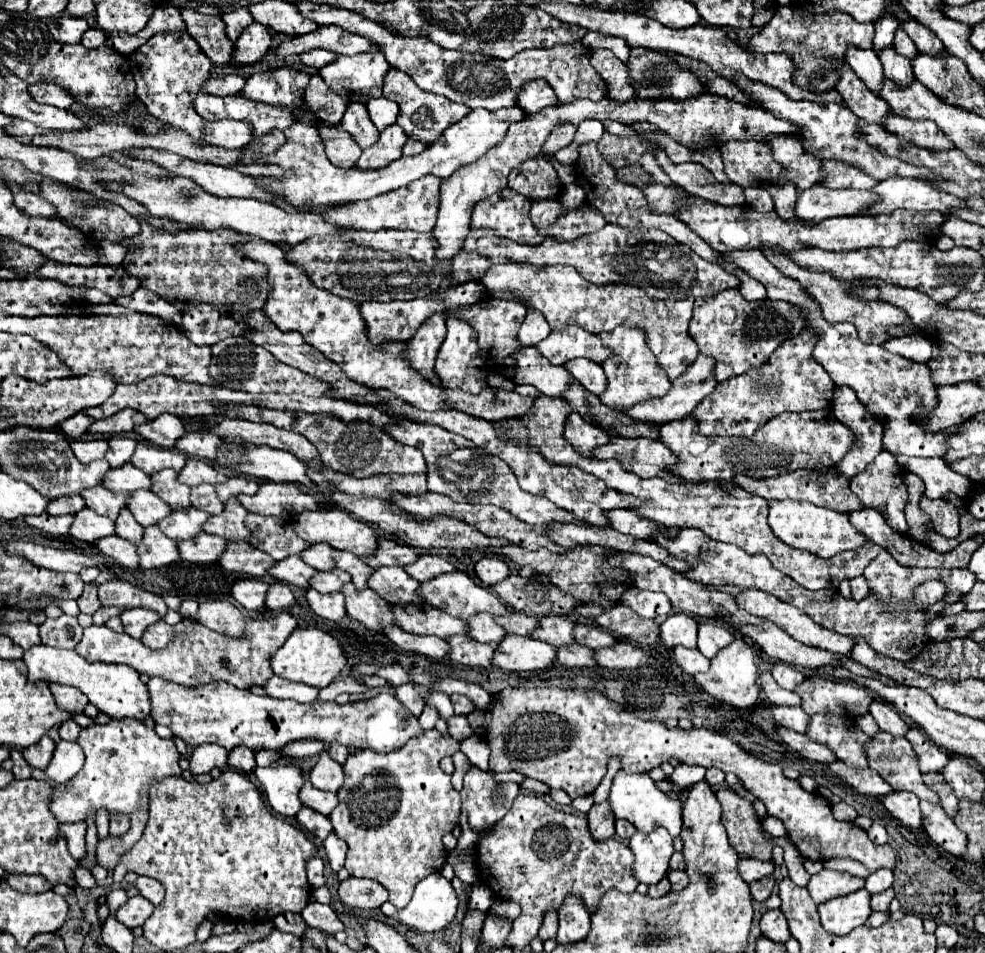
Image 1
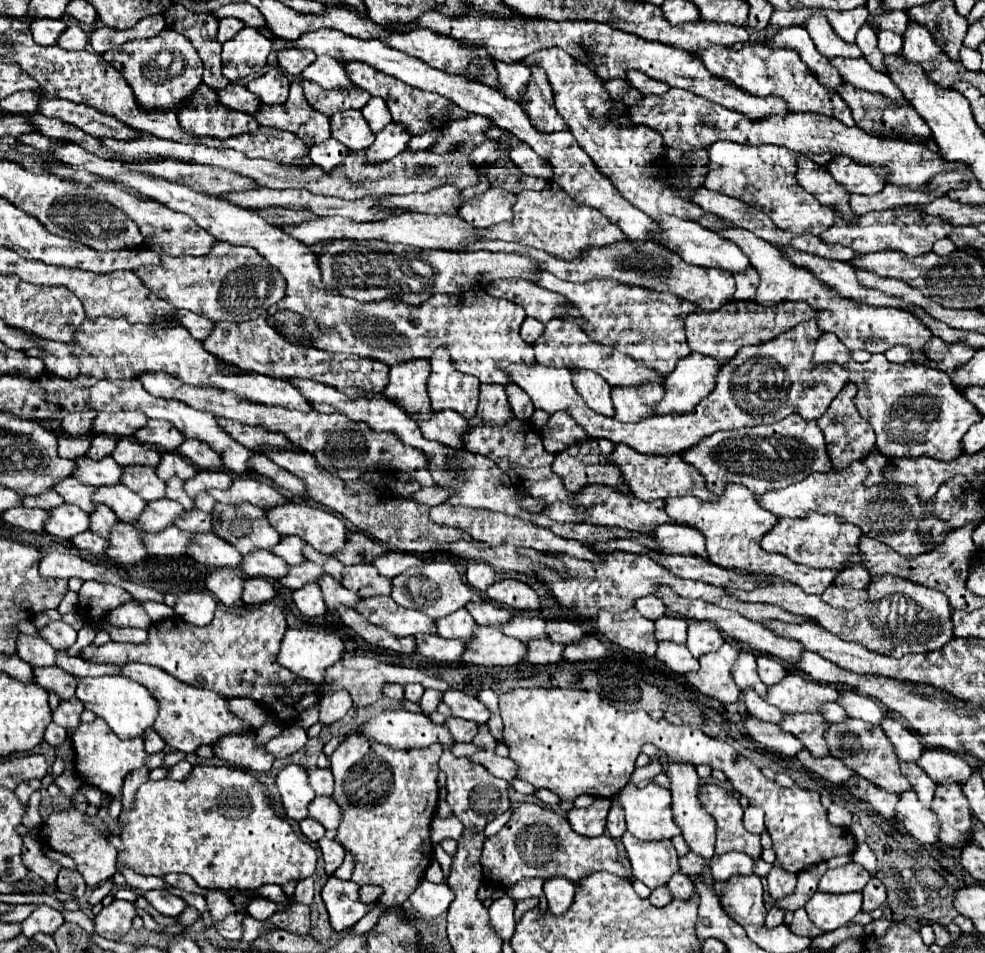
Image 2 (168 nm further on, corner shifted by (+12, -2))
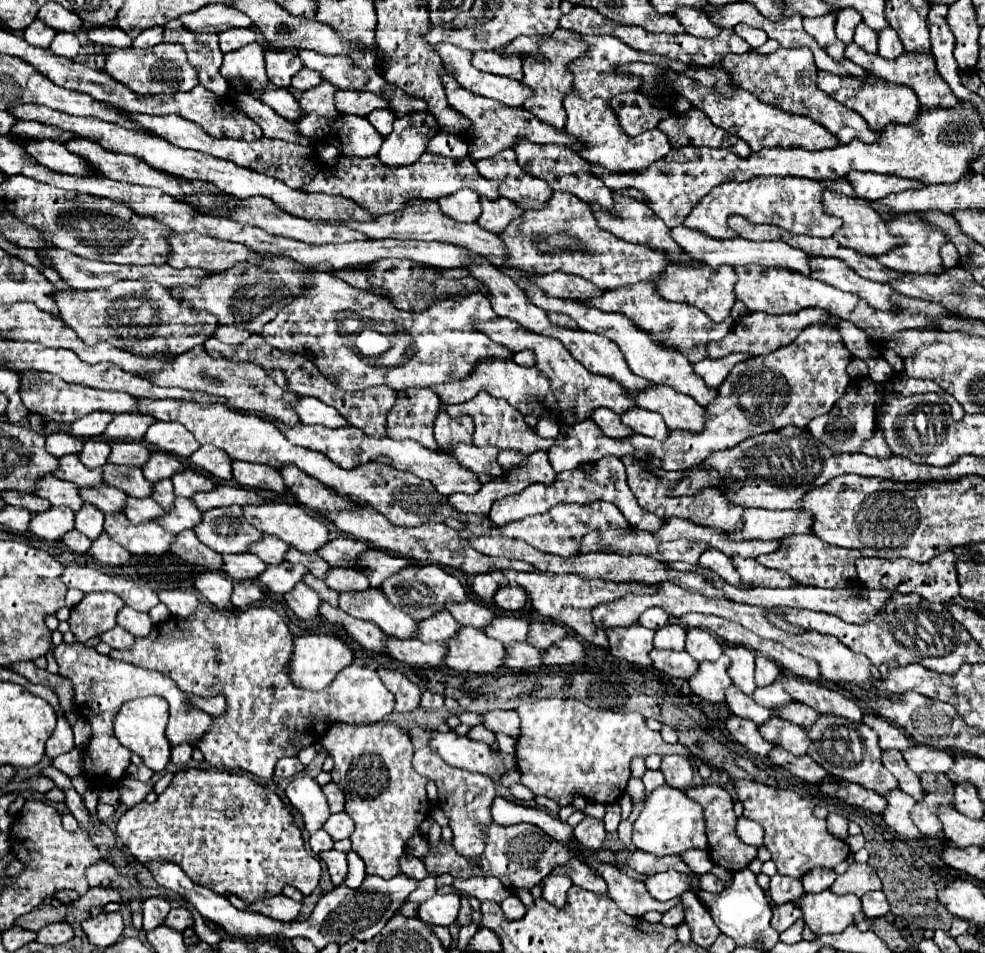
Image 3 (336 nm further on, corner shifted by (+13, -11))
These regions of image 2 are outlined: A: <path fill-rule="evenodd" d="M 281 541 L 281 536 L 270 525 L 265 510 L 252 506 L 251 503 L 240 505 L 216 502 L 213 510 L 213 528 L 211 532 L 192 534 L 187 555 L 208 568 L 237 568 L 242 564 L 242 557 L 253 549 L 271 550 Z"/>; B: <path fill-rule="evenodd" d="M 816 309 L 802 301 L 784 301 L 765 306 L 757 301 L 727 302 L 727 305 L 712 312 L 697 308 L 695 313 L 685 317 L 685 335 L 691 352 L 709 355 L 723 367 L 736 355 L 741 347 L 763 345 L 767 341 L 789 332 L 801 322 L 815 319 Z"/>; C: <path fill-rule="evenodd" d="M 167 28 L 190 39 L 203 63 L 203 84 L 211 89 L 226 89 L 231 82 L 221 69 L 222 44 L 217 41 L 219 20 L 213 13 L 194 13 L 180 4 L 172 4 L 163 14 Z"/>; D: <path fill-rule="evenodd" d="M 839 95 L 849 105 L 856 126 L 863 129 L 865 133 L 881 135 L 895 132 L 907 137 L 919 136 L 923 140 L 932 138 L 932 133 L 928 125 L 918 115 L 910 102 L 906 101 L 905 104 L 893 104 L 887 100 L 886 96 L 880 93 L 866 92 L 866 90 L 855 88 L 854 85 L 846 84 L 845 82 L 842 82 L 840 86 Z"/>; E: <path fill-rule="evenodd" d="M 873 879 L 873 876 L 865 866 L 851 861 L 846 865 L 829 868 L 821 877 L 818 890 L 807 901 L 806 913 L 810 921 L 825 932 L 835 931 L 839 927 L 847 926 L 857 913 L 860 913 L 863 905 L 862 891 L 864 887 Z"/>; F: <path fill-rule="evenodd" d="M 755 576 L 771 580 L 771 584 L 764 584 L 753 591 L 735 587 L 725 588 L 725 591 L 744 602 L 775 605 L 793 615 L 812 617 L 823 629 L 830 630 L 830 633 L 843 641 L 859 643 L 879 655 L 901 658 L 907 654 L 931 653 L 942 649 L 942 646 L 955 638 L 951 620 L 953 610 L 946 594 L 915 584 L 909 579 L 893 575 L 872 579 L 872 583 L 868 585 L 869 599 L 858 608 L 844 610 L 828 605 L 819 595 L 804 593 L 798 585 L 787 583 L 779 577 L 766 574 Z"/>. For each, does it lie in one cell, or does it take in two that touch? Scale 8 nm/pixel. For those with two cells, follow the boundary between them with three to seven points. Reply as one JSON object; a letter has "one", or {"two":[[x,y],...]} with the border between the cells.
{"A":{"two":[[210,532],[214,532],[229,542],[242,556]]},"B":"one","C":"one","D":"one","E":{"two":[[818,890],[832,893],[861,892]]},"F":"one"}

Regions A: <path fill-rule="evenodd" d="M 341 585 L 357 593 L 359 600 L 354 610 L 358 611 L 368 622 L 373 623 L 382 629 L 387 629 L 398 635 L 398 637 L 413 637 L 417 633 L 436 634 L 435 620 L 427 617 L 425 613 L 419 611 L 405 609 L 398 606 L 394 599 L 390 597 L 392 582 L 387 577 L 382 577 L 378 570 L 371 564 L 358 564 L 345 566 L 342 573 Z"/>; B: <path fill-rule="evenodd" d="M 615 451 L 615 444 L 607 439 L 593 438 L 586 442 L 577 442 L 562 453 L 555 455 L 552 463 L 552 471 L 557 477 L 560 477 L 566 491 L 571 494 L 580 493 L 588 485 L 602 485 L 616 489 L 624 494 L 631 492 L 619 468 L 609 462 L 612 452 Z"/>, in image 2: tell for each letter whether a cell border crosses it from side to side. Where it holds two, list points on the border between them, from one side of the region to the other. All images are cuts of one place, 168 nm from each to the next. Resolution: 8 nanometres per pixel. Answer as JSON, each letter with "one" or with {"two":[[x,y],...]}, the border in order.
{"A":{"two":[[388,595],[372,595],[359,598]]},"B":"one"}

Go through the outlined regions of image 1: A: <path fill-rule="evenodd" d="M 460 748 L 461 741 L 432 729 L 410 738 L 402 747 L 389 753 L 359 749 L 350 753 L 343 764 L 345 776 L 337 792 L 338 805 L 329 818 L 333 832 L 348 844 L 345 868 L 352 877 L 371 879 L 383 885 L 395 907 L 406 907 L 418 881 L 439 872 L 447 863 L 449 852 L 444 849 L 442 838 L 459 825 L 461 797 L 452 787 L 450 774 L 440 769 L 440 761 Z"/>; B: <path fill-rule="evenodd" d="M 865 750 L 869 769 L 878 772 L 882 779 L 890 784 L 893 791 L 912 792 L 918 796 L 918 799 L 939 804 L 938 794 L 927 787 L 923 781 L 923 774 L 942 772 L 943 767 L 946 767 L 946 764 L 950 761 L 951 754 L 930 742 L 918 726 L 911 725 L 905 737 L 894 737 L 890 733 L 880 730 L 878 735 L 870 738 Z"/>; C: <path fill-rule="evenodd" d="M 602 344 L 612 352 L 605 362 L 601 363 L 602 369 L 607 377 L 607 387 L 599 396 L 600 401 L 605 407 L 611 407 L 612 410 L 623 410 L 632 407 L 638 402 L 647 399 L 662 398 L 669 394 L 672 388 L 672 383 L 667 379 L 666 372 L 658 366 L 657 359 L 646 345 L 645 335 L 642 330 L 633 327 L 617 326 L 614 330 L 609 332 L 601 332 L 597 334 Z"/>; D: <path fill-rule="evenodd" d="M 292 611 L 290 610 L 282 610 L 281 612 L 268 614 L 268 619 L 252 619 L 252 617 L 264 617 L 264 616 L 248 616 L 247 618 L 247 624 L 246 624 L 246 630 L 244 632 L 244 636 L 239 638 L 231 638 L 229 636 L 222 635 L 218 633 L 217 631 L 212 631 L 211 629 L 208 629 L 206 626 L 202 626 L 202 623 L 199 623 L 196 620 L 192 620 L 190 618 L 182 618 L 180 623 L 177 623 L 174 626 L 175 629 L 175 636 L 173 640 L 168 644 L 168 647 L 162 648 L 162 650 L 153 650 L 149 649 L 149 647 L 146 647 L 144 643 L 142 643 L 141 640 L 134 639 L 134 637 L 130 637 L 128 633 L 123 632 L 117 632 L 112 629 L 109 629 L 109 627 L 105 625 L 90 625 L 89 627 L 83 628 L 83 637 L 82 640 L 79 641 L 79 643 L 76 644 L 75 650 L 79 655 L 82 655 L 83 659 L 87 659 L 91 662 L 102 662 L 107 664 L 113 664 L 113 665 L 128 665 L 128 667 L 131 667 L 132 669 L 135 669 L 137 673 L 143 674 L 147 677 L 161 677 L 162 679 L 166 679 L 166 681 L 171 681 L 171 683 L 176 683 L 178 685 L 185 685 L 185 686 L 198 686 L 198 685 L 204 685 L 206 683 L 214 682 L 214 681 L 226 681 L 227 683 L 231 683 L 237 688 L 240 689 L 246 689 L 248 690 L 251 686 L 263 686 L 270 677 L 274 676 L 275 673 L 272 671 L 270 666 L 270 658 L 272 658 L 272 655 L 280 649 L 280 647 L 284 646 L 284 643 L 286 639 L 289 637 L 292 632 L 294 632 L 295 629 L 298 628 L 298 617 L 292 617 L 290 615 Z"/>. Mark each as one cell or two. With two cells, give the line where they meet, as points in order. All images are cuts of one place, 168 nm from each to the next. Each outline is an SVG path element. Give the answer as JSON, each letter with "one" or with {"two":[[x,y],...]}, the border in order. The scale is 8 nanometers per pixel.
{"A":"one","B":{"two":[[904,738],[909,742],[917,755],[919,770],[922,774]]},"C":"one","D":"one"}

